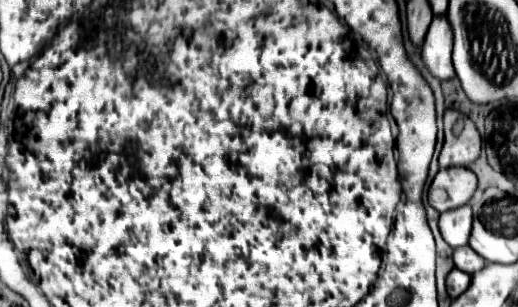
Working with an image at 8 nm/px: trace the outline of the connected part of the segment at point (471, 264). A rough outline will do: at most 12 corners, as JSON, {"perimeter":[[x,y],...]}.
{"perimeter":[[470,246],[454,250],[454,264],[474,274],[486,266]]}

